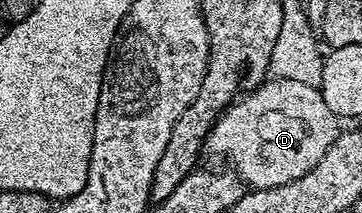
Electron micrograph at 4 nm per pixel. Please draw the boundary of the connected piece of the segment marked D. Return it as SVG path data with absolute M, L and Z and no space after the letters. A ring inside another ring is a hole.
M277 78L272 82L266 82L260 88L250 91L245 101L242 99L234 103L231 108L231 113L233 112L234 118L237 119L234 146L245 168L244 179L253 183L252 187L257 190L278 188L295 178L303 178L303 174L310 172L323 158L323 154L327 154L327 150L337 141L339 135L339 117L328 108L320 87L312 88L304 79Z

